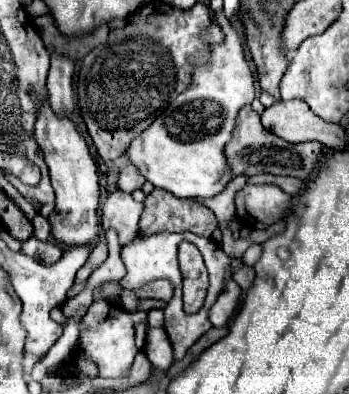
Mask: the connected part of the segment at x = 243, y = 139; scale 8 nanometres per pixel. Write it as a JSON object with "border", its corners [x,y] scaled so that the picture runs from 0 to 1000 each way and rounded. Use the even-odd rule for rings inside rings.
{"border":[[[699,269],[682,289],[665,355],[648,371],[648,396],[665,421],[670,447],[682,447],[682,442],[728,447],[745,437],[774,437],[774,442],[848,447],[860,457],[877,457],[877,452],[888,452],[888,442],[900,431],[911,431],[917,406],[928,396],[928,371],[917,360],[860,360],[860,365],[819,360],[819,355],[797,350],[791,340],[779,340],[774,330],[762,330],[745,310],[745,294],[716,269]]]}

